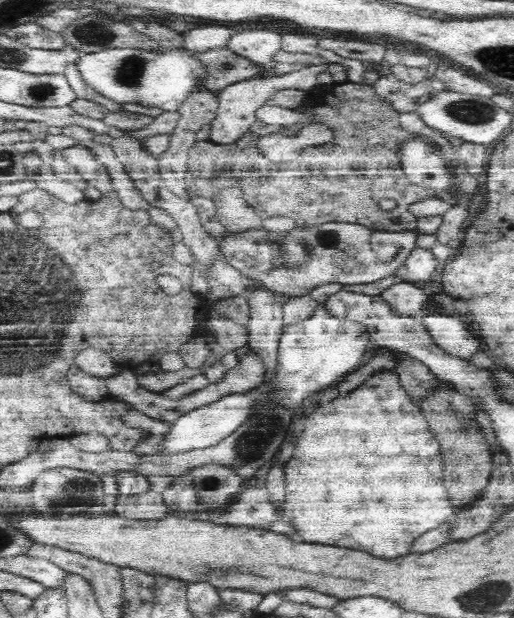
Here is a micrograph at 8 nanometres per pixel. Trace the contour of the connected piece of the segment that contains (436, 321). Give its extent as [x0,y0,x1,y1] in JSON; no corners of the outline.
[419,304,482,360]

